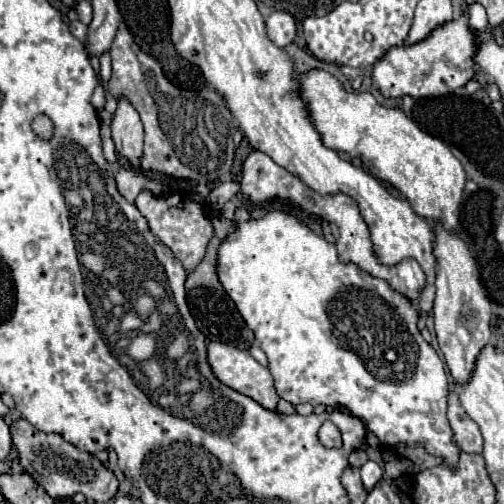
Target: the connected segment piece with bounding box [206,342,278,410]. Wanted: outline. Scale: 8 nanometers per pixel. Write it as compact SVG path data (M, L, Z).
M208 342L206 344L206 352L208 352L208 364L210 364L214 376L222 384L238 390L240 394L246 394L246 396L254 398L258 404L262 404L268 410L276 410L278 392L274 388L274 378L272 378L272 374L270 374L268 368L264 368L262 364L258 364L248 352L238 350L234 346L228 346L228 344L222 344L222 342Z

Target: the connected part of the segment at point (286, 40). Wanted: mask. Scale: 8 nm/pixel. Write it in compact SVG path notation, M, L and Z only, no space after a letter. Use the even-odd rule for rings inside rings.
M276 10L266 18L266 32L268 32L268 38L276 46L284 48L284 46L292 44L294 36L296 36L296 22L288 12Z

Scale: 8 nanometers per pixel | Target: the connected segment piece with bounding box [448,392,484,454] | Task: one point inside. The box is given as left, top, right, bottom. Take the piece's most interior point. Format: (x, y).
(466, 432)

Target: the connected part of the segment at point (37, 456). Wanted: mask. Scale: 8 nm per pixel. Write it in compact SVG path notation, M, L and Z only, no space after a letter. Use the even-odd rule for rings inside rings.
M24 418L10 422L10 434L12 434L12 446L18 450L20 466L54 500L72 498L76 492L82 492L92 502L108 502L114 498L118 490L118 480L112 474L112 470L106 468L96 456L78 450L58 434L46 434L36 430Z

